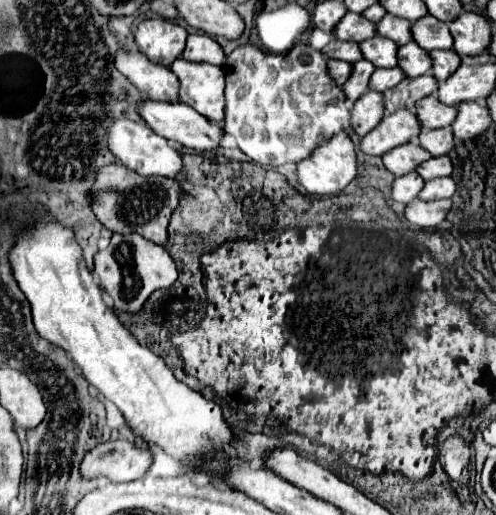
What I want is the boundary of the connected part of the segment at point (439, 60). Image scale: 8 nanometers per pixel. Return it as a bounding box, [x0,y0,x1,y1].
[430,49,460,81]

